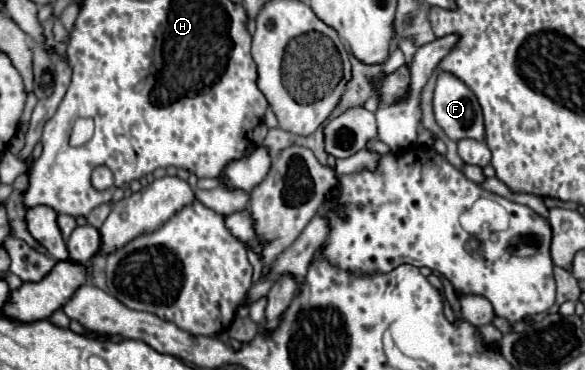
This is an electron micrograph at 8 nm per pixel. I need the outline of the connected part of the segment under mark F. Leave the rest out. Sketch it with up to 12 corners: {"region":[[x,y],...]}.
{"region":[[441,73],[435,121],[453,141],[485,141],[473,91]]}

